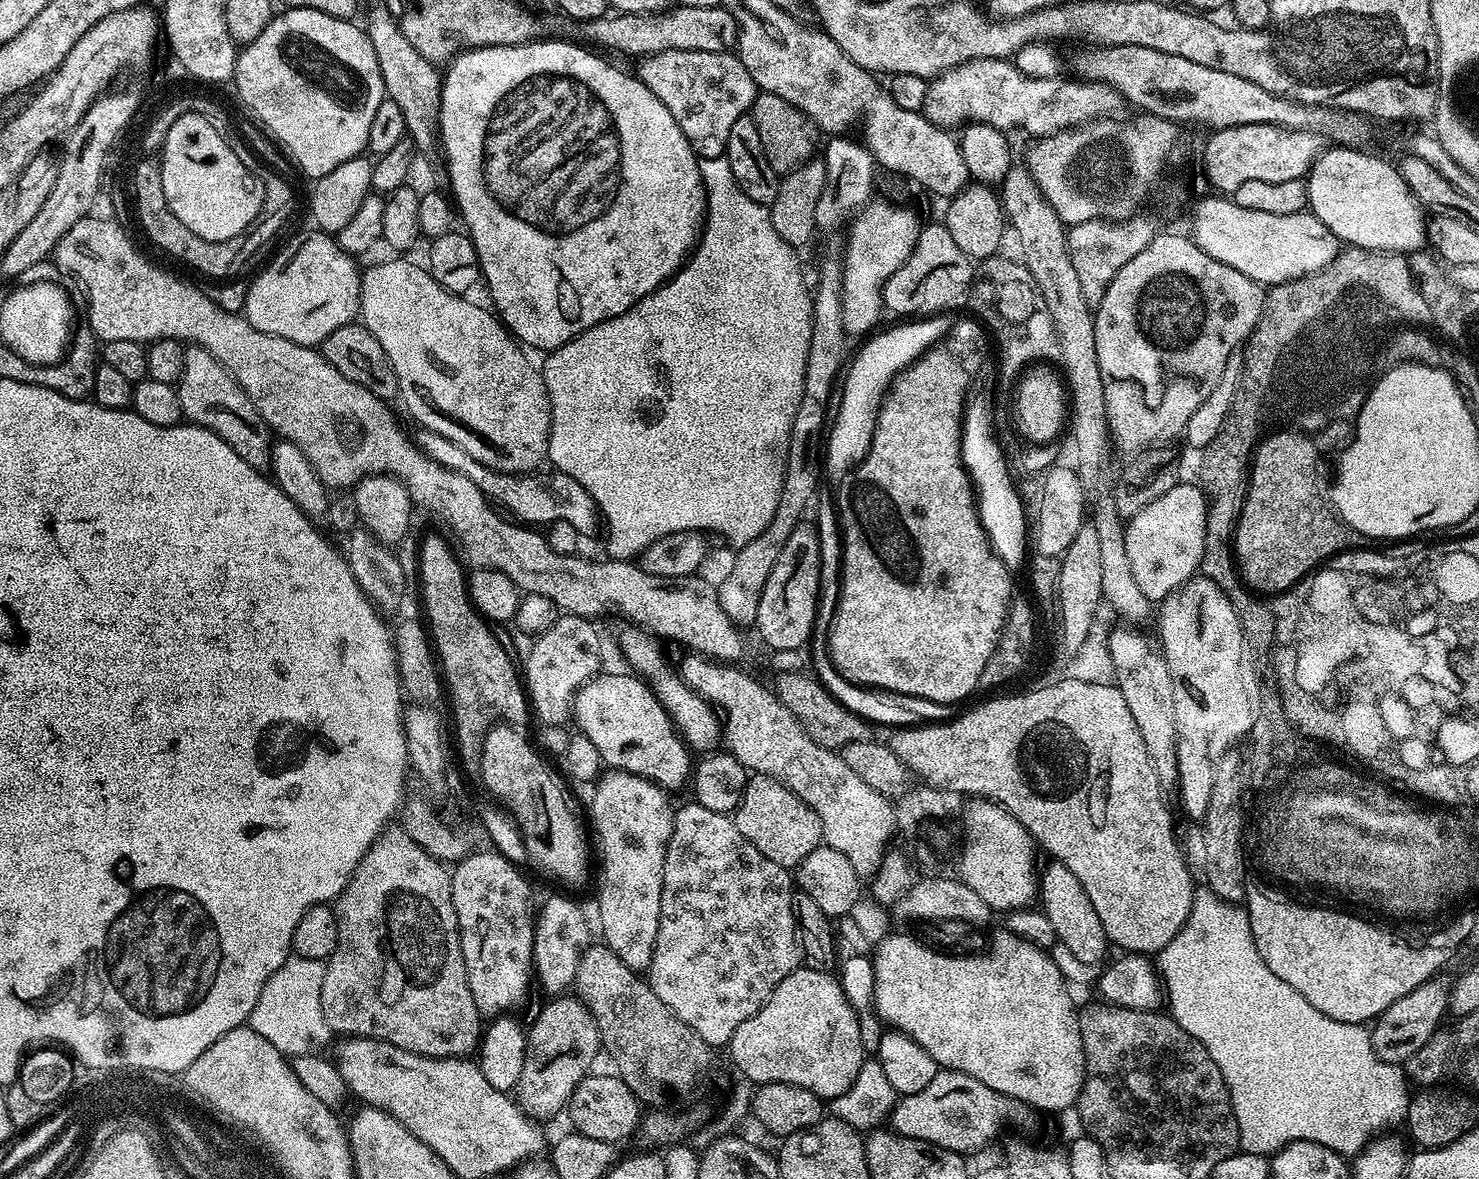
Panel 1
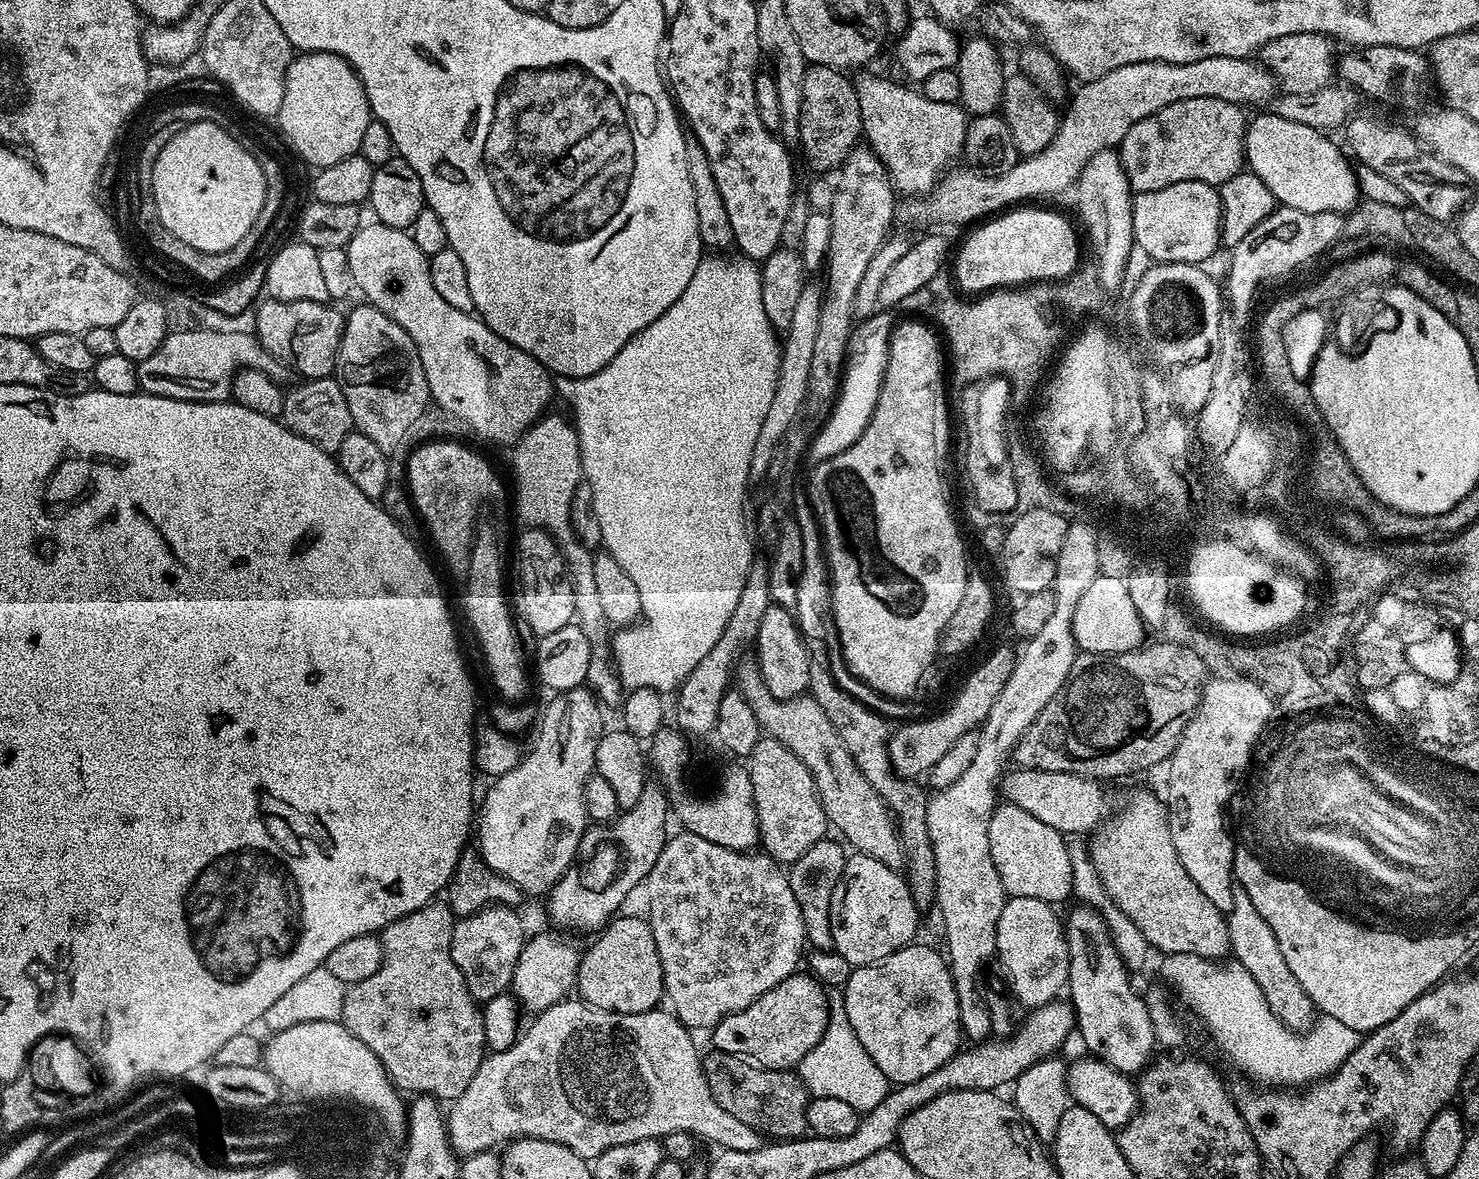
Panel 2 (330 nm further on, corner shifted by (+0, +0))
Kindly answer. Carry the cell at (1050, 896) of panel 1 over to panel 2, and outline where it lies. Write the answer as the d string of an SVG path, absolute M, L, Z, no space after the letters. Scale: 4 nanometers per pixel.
M997 803L990 818L990 858L994 858L994 870L998 870L998 878L1002 878L1005 893L1008 896L1038 898L1053 906L1060 906L1064 899L1069 899L1072 896L1072 871L1068 853L1070 844L1064 840L1067 840L1065 833L1054 830L1054 826L1046 826L1046 822L1022 810L1022 806Z

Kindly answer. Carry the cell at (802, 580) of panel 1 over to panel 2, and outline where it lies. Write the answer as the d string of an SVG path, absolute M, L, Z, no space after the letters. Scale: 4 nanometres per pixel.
M773 603L762 617L762 626L758 626L754 645L754 659L760 665L766 690L770 690L770 694L779 700L794 700L809 691L810 666L814 660L808 657L808 648L800 637L800 628L795 618L789 609Z

